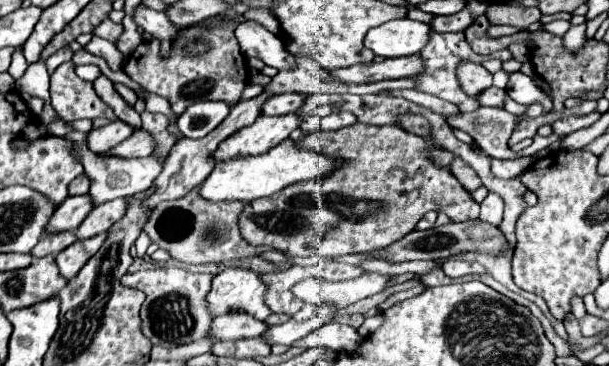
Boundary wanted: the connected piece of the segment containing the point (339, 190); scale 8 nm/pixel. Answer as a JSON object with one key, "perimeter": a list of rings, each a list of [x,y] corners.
{"perimeter":[[[357,122],[353,130],[341,130],[341,134],[315,132],[299,144],[323,154],[349,154],[355,162],[353,166],[345,166],[345,170],[331,174],[325,178],[325,182],[299,182],[297,186],[287,186],[281,190],[281,194],[249,202],[239,218],[239,226],[245,240],[255,246],[267,244],[291,256],[343,256],[387,248],[389,244],[409,234],[429,210],[445,212],[453,222],[479,218],[479,204],[457,182],[451,170],[441,170],[441,166],[429,166],[429,162],[421,162],[421,158],[417,158],[417,150],[425,146],[425,140],[417,134],[405,132],[403,128],[365,126]]]}

